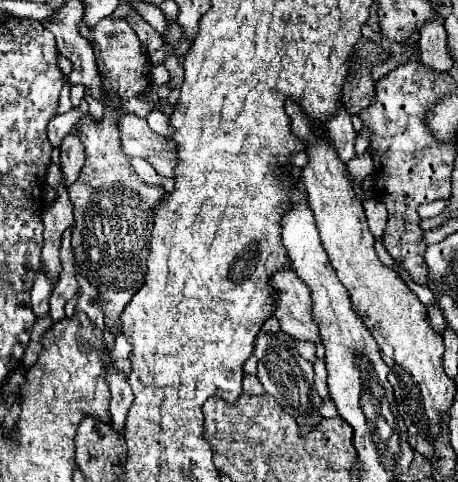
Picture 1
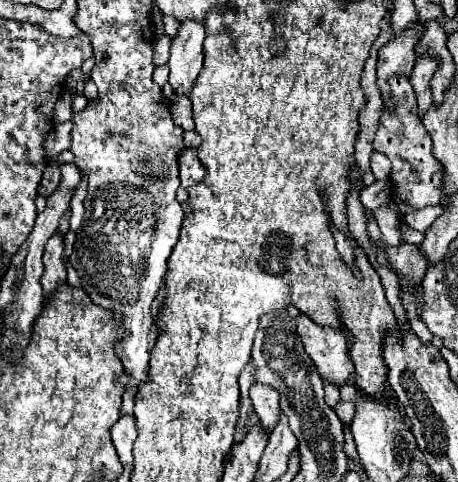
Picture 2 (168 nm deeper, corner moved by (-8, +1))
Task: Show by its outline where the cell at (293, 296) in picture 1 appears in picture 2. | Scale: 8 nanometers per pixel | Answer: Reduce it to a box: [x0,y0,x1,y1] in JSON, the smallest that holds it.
[296,313,354,385]

